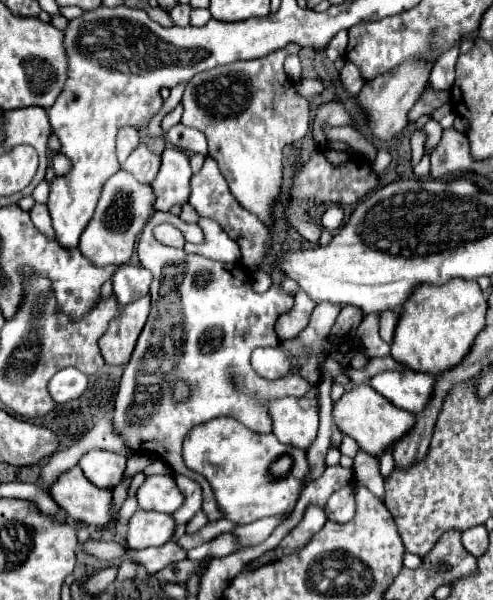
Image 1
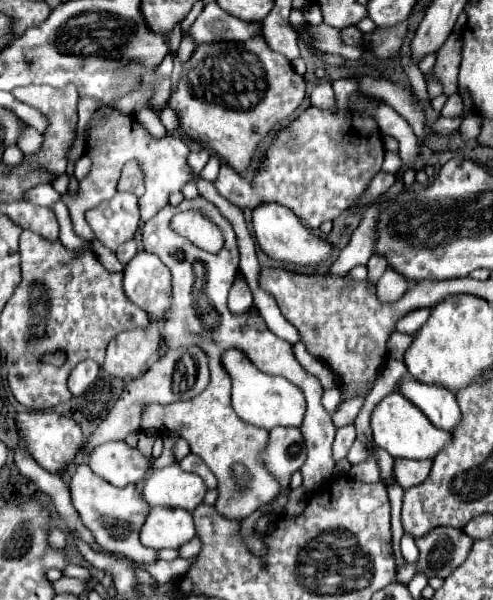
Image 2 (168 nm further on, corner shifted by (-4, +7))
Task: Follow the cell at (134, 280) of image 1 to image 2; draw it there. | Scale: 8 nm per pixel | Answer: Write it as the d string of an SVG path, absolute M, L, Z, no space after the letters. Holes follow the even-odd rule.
M139 251L125 265L125 293L151 319L163 321L171 309L171 273L163 261L147 251Z

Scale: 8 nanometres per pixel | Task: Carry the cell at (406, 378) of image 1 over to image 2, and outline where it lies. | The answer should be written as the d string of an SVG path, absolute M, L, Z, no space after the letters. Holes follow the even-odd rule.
M405 379L401 383L401 393L413 405L417 405L435 427L453 433L453 429L461 423L461 409L457 405L455 395L449 389Z

